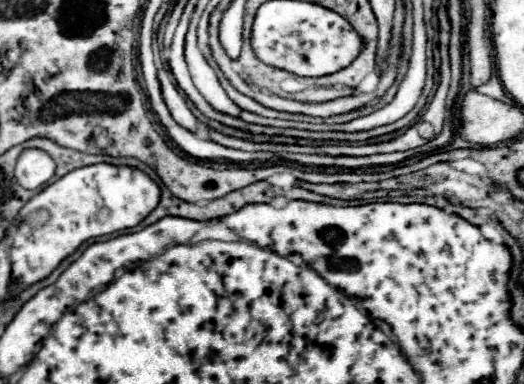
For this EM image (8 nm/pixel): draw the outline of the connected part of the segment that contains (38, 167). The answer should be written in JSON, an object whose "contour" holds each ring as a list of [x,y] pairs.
{"contour":[[[26,149],[16,163],[16,179],[24,189],[40,189],[54,175],[54,161],[40,149]]]}

